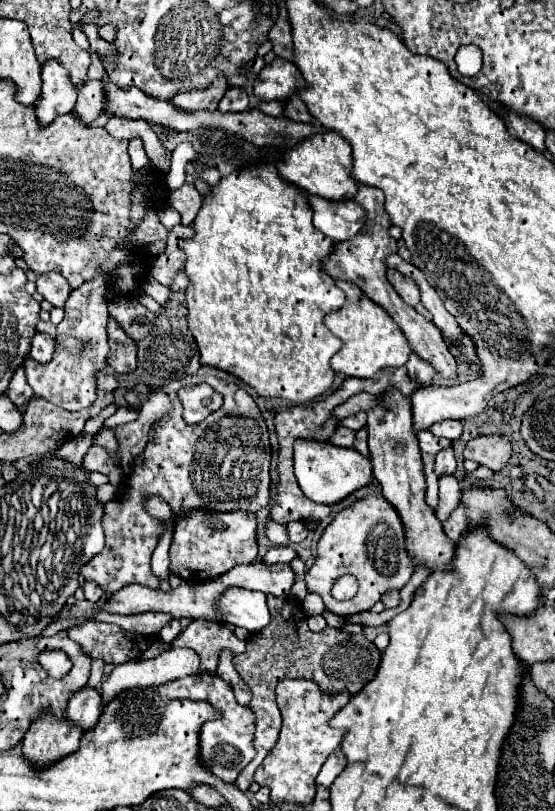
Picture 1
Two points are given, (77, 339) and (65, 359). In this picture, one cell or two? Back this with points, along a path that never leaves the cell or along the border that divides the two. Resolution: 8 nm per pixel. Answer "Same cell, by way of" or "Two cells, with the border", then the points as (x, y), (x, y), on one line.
Same cell, by way of (77, 354)

